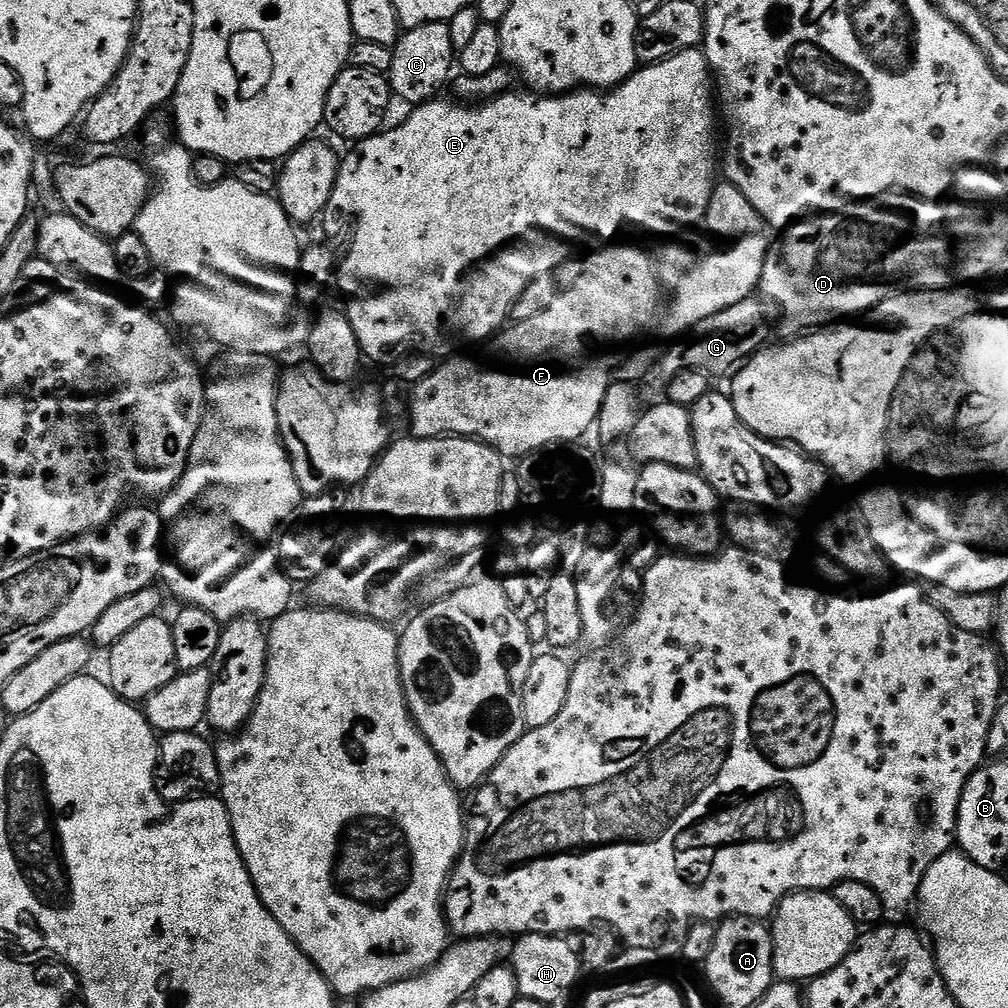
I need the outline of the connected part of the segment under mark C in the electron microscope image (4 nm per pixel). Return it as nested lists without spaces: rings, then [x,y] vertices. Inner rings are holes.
[[[430,22],[417,28],[409,28],[392,48],[392,61],[387,72],[392,94],[397,101],[405,100],[408,106],[427,104],[435,100],[449,83],[454,72],[454,49],[447,23]]]

